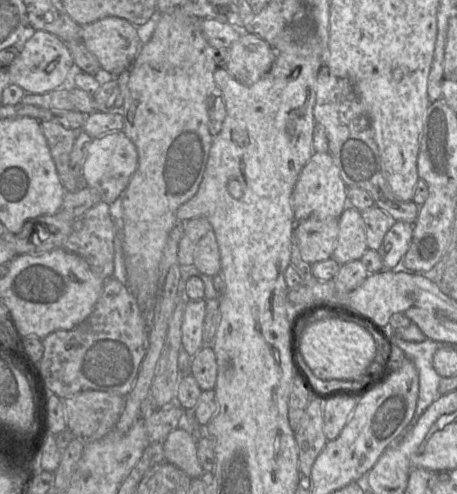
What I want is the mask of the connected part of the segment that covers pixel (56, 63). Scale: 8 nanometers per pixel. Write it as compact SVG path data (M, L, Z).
M35 31L23 42L19 55L7 67L11 83L32 94L43 94L65 86L71 81L75 69L67 44L46 31Z

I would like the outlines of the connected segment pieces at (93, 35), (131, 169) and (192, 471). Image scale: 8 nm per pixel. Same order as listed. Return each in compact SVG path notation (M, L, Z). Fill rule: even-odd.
M106 17L81 27L81 40L104 71L113 76L129 71L142 47L135 25L123 18Z
M112 131L89 144L87 156L82 169L83 186L99 191L101 201L111 205L122 194L137 169L138 152L134 143L120 131Z
M177 428L163 441L165 461L183 470L187 475L200 478L204 470L197 457L197 443L183 428Z

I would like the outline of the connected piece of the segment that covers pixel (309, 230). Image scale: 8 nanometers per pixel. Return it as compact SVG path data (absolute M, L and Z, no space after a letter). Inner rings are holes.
M311 216L294 226L294 242L309 264L331 258L339 233L338 218Z

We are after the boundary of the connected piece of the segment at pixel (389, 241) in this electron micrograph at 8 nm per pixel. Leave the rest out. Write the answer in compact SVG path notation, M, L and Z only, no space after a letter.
M393 222L377 250L382 257L384 269L391 270L402 261L412 240L413 227L413 224L407 222Z

